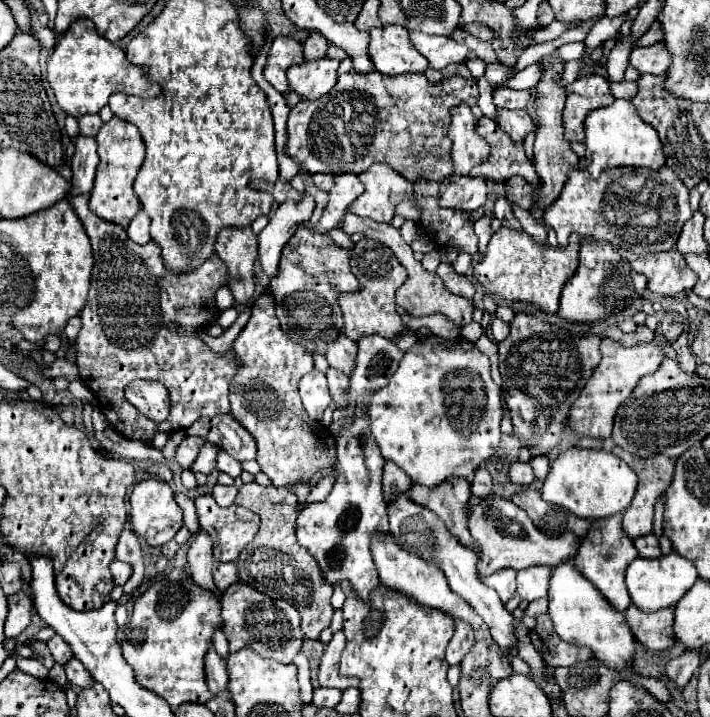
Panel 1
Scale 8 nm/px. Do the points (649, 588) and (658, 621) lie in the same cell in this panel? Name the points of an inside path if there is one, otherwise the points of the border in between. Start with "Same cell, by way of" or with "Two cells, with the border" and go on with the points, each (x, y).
Two cells, with the border (632, 603), (635, 606), (637, 606), (639, 610), (648, 613), (661, 611), (665, 608), (675, 607)

